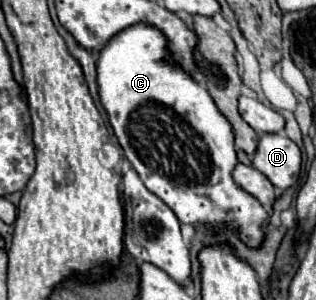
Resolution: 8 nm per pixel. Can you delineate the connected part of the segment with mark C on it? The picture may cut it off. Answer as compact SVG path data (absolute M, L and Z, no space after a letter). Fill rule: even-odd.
M137 23L111 37L99 51L97 85L101 105L109 115L111 127L125 151L125 157L131 161L145 187L163 199L181 223L215 227L217 223L227 223L227 213L233 211L233 225L239 227L241 239L249 247L263 243L263 223L269 219L269 215L259 201L255 201L255 197L251 197L247 191L239 189L231 177L233 167L237 165L233 129L215 107L207 89L201 87L181 65L171 61L167 37L163 37L161 29L155 25Z

